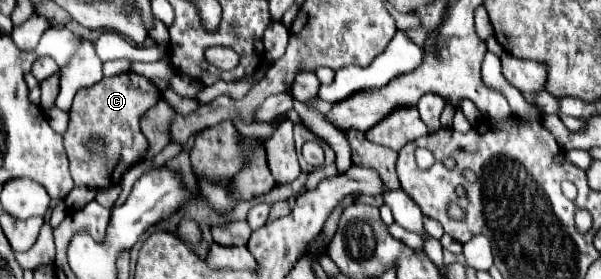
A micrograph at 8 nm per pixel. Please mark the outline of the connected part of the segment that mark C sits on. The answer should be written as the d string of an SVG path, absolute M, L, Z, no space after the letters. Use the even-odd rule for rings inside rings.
M125 72L119 76L103 78L101 82L89 86L89 88L81 88L75 94L73 106L69 110L69 126L63 136L75 186L93 188L93 190L103 190L103 188L115 186L131 166L135 166L137 162L141 162L147 156L149 142L147 142L145 134L141 132L141 118L159 100L161 100L159 88L151 80L147 80L135 72ZM93 130L103 130L103 136L107 138L105 154L91 156L85 150L85 140L93 134ZM107 130L121 130L121 132L109 134Z

